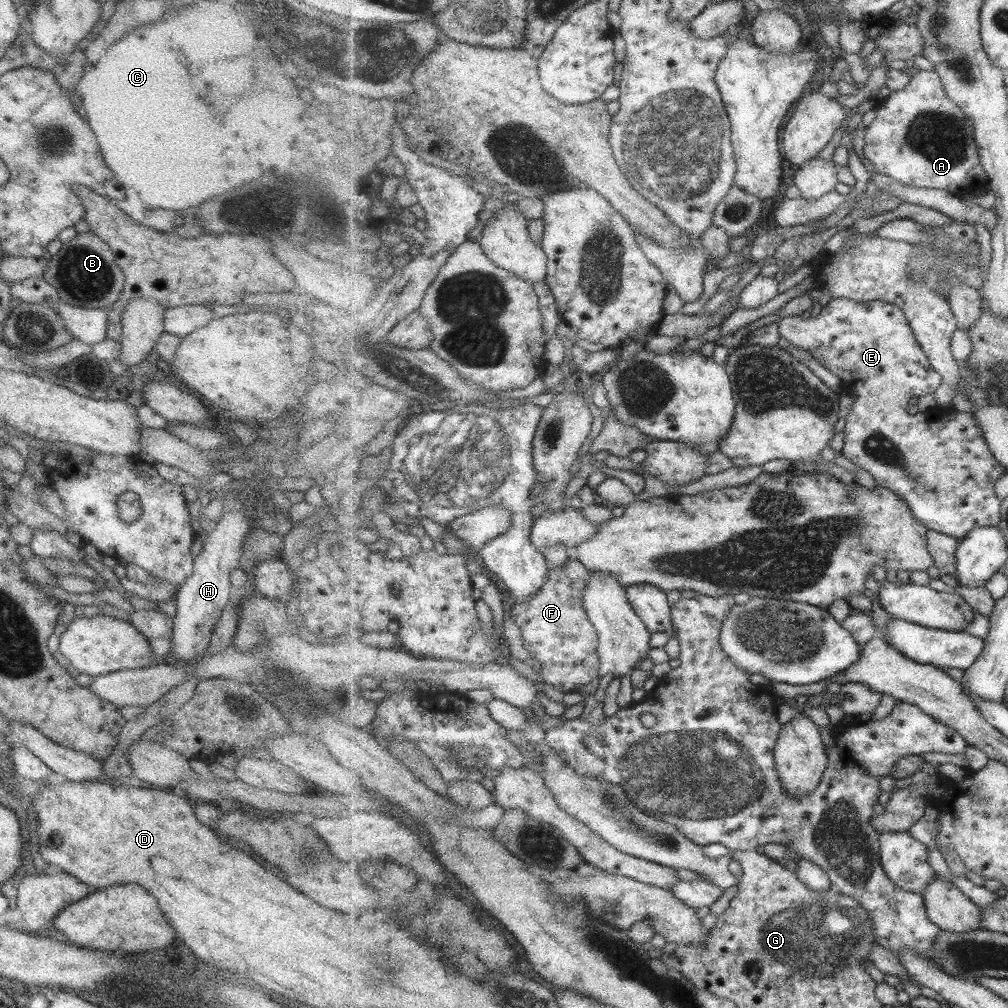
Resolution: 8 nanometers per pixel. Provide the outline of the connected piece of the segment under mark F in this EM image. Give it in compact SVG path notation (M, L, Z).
M578 559L567 561L562 567L551 567L550 577L542 589L529 600L519 601L511 608L511 617L519 626L523 647L540 662L540 676L547 685L565 693L592 689L600 674L601 659L598 651L599 635L586 611L583 593L589 582L590 571Z

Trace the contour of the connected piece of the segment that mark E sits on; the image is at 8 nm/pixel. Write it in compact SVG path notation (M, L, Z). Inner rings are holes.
M837 298L831 299L831 302L824 305L821 313L816 317L803 319L799 317L799 315L791 315L781 317L781 320L778 323L779 334L783 335L785 339L789 339L795 344L795 346L804 348L812 356L816 356L822 366L827 368L841 380L844 391L855 397L853 410L851 410L851 414L847 416L847 424L844 431L844 448L842 450L843 456L854 463L857 467L867 471L874 478L877 486L895 491L895 494L904 498L914 511L915 518L918 518L919 522L921 522L923 526L927 526L927 529L929 530L963 540L971 530L991 526L999 527L999 524L1002 522L1003 500L999 500L997 494L995 494L995 482L997 482L1001 476L1006 474L1007 471L1006 468L998 462L998 459L995 458L993 452L991 452L990 446L985 442L985 434L983 434L983 430L981 430L981 426L979 426L975 415L973 413L959 413L954 409L938 408L937 406L925 412L919 410L915 416L911 416L911 414L907 412L911 398L921 398L924 395L933 393L944 384L944 381L942 380L942 374L939 374L938 370L935 370L934 367L931 366L930 358L926 355L926 351L924 351L923 347L919 344L915 331L911 328L909 319L906 317L906 313L902 307L899 307L896 304L891 304L886 300L859 302L849 300L848 298Z

